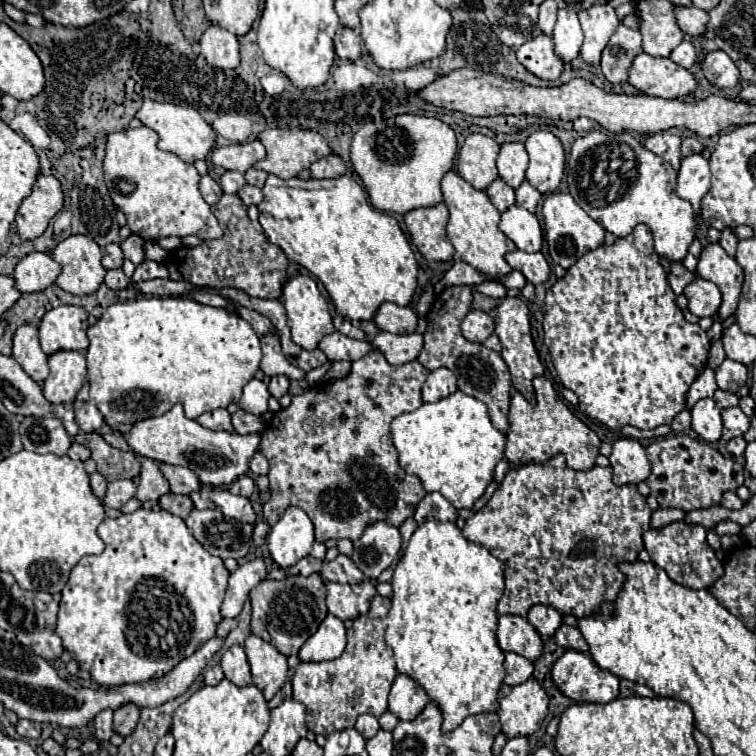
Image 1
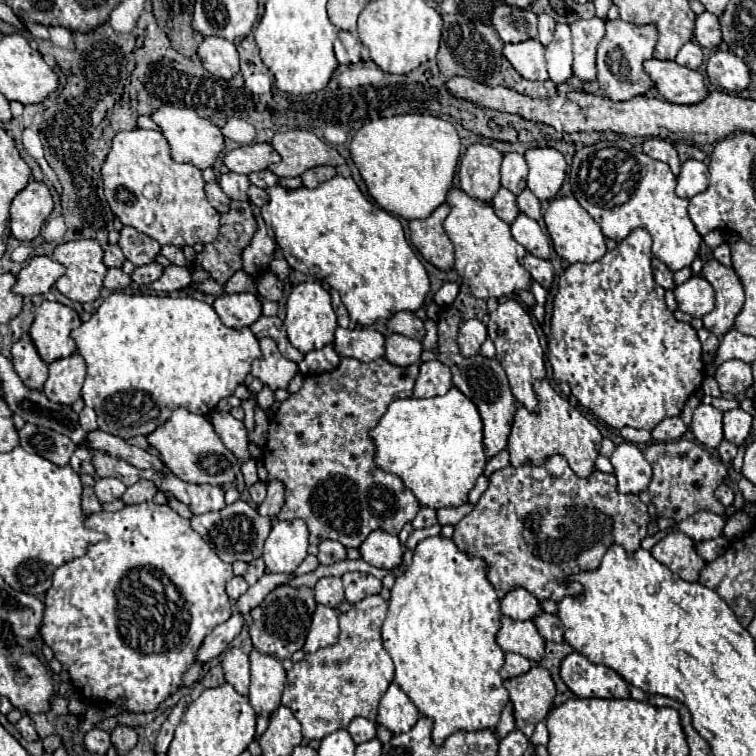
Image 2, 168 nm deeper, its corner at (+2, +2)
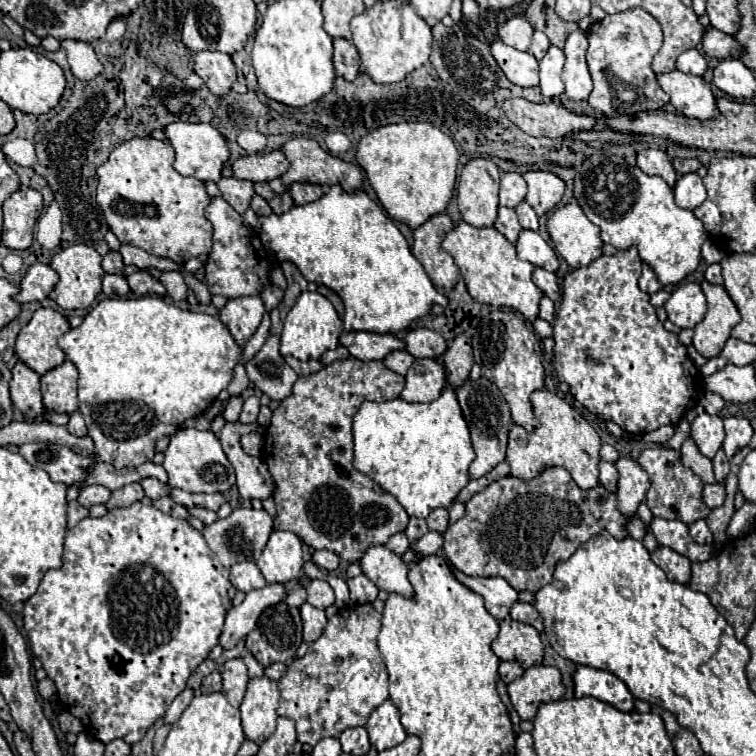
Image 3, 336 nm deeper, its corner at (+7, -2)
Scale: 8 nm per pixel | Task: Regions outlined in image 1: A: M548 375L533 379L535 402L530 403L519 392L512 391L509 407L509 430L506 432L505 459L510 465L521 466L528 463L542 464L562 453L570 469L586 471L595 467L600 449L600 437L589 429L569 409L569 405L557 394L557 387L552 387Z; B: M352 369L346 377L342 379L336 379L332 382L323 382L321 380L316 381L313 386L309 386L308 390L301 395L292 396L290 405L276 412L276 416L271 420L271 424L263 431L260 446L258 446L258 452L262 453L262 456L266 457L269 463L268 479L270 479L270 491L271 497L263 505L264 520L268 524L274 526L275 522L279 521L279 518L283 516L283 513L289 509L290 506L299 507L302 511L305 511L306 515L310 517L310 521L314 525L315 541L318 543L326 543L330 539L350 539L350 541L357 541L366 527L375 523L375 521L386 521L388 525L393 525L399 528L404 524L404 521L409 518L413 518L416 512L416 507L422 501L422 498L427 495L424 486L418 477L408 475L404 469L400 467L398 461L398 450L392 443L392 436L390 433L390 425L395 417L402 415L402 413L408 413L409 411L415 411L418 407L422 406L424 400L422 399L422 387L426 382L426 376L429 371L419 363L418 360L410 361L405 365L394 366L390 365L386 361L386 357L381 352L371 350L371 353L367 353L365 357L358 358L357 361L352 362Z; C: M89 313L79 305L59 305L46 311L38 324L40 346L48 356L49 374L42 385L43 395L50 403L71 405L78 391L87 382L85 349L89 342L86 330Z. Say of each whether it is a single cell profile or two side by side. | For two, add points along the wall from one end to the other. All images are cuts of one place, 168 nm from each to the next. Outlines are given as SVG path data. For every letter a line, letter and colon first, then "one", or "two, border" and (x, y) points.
A: one
B: one
C: two, border (83, 353), (77, 350), (58, 350), (48, 356)

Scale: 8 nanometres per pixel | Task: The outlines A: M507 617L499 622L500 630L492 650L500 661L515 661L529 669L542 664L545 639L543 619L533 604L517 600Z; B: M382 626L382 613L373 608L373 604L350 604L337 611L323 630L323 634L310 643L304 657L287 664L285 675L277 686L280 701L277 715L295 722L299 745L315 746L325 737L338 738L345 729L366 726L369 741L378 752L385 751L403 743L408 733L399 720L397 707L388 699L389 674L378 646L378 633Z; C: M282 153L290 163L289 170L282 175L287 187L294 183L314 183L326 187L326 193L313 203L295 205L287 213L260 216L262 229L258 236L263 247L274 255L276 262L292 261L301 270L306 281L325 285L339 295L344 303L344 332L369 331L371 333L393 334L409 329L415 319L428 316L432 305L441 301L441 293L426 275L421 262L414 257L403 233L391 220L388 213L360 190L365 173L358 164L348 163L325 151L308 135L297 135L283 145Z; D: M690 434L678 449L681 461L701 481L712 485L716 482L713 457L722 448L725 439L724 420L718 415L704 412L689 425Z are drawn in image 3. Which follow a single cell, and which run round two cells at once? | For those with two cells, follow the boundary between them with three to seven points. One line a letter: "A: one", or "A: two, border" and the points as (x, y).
A: two, border (509, 617), (532, 624), (542, 634)
B: two, border (387, 699), (369, 715), (366, 725)
C: two, border (326, 187), (338, 184), (349, 193), (360, 190)
D: two, border (691, 434), (697, 448), (711, 460)

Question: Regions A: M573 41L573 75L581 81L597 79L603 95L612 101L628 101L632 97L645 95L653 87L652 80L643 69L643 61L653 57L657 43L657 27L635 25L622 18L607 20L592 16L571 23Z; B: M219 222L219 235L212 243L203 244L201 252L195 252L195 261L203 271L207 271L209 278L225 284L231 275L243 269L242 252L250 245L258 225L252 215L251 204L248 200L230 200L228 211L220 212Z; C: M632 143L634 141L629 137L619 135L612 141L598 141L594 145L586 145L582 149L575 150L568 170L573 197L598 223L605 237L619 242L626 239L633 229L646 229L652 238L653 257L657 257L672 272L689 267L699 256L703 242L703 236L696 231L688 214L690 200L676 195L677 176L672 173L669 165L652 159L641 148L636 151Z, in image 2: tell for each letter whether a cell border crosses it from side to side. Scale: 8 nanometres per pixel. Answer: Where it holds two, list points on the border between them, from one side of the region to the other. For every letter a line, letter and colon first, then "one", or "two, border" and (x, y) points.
A: two, border (607, 20), (604, 34), (596, 47), (595, 65), (597, 78)
B: one
C: one

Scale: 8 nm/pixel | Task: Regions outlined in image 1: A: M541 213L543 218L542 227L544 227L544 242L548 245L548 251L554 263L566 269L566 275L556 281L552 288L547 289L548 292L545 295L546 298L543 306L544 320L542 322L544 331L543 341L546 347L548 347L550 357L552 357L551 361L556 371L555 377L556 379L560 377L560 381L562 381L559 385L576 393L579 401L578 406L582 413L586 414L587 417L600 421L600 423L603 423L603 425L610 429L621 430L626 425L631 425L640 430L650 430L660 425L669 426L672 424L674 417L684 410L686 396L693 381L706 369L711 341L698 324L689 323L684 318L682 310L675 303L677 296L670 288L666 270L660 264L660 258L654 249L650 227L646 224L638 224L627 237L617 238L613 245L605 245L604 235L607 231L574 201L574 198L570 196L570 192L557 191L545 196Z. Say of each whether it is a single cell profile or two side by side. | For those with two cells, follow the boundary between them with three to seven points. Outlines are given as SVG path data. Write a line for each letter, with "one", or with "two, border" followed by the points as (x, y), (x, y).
A: two, border (603, 244), (580, 256), (566, 270)

